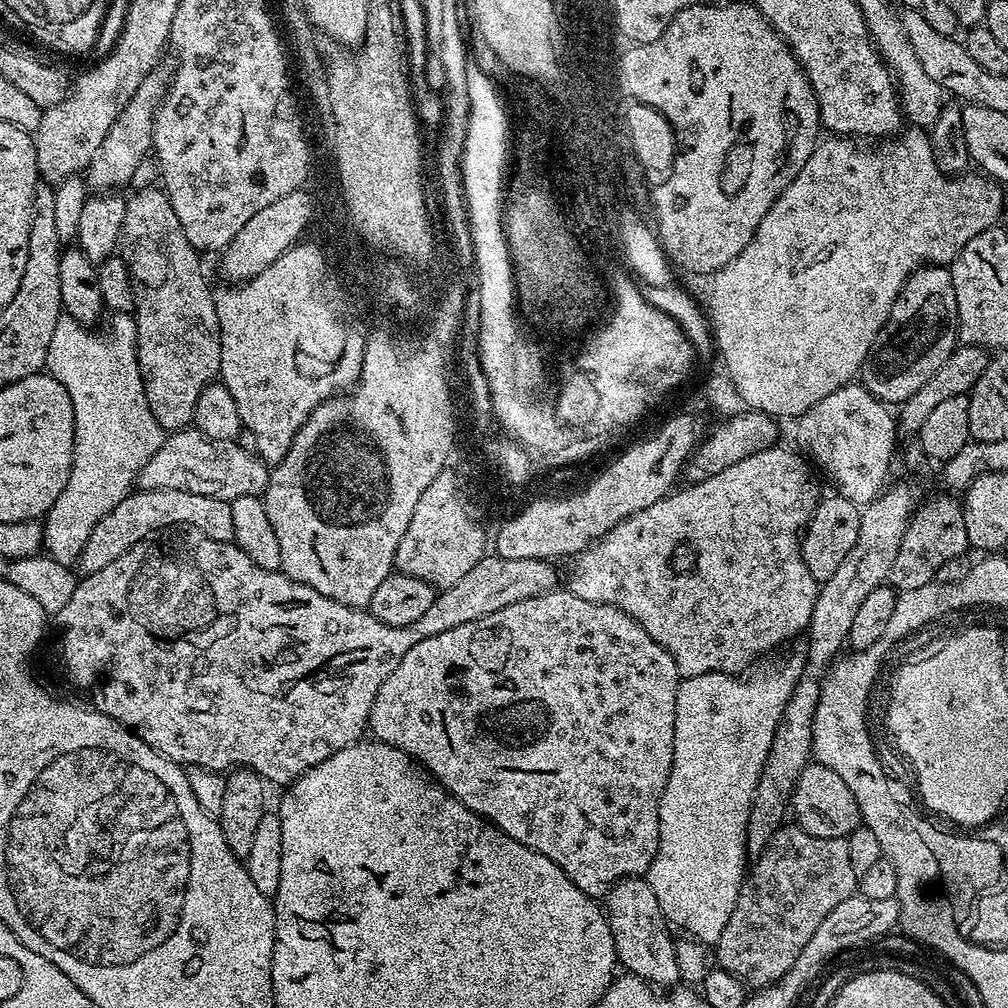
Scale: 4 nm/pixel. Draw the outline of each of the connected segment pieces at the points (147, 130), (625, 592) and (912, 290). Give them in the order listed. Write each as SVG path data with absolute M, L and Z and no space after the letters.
M159 75L148 76L134 90L134 96L130 102L118 114L118 118L110 126L102 146L96 151L96 157L86 169L86 183L92 190L120 190L123 184L128 184L132 180L132 175L136 172L136 167L144 160L144 155L149 155L152 148L152 131L156 121L156 109L164 100L166 91L165 81L160 81Z
M773 446L750 458L742 458L742 462L726 466L722 474L714 474L714 478L706 478L697 484L688 484L681 492L673 491L654 502L654 506L646 506L646 510L638 510L624 521L618 522L605 536L598 537L590 547L574 556L576 565L568 576L567 591L573 592L578 598L586 598L586 602L614 606L634 618L634 622L638 622L642 630L646 630L646 634L650 634L650 638L658 642L658 646L668 651L681 677L711 672L739 674L745 671L746 666L775 653L772 651L779 644L786 643L791 636L796 636L799 632L801 635L807 629L818 591L818 582L810 574L810 570L806 570L806 564L800 554L800 537L808 523L808 517L818 503L816 484L808 473L809 465L795 451L787 452L780 447Z
M921 266L909 273L892 301L888 319L878 330L858 373L859 383L888 406L899 406L926 382L926 378L957 347L954 317L956 299L952 274L944 266Z

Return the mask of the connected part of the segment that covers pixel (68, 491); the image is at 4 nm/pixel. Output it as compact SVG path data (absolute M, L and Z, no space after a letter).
M62 314L50 338L46 372L62 382L70 394L74 406L74 450L70 478L43 521L44 544L49 557L67 566L79 561L82 546L86 546L86 538L90 538L90 530L94 530L98 518L110 514L110 510L133 491L142 466L154 458L166 435L146 402L142 374L136 361L136 321L128 314L116 314L112 318L112 325L105 332L91 332L87 323Z

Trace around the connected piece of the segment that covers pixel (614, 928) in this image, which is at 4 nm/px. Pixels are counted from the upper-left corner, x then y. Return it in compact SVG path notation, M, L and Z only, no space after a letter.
M627 876L614 884L606 897L606 915L614 938L616 959L629 973L645 982L675 985L680 980L674 939L668 931L658 900L650 890L647 879Z

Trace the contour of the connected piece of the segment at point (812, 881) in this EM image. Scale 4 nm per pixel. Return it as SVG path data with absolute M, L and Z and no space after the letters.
M799 826L791 827L777 828L768 845L753 859L756 861L743 877L733 913L722 930L724 940L718 938L714 945L715 963L724 960L724 964L728 964L725 971L736 968L736 974L744 972L743 983L748 986L754 980L766 980L773 984L775 980L772 976L782 978L782 974L786 974L784 968L790 970L790 966L794 966L792 956L798 958L798 954L802 954L800 944L806 946L814 930L822 926L822 918L826 918L838 902L846 902L846 898L853 896L858 888L858 873L850 866L847 839L818 838L814 834L806 834Z

